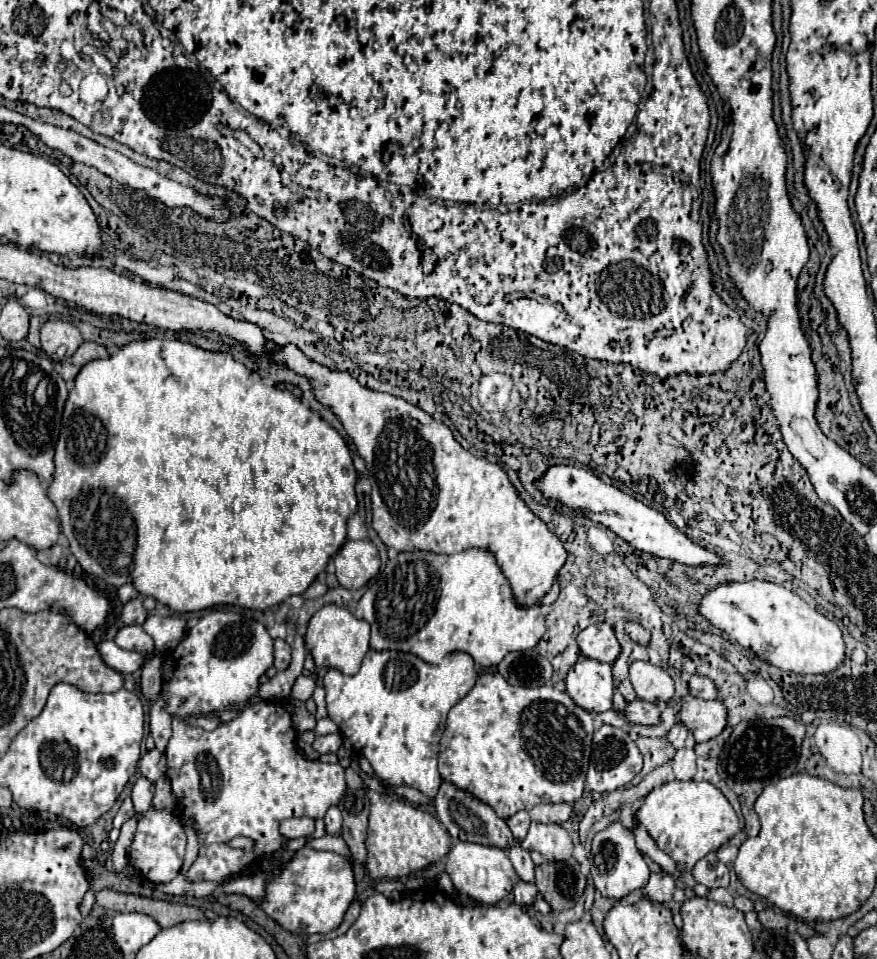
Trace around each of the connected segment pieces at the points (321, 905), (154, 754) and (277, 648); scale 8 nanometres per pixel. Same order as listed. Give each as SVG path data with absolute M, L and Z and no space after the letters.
M304 846L300 848L292 860L282 862L274 874L272 880L266 882L264 886L266 894L260 902L260 908L274 920L278 922L284 930L292 932L292 934L326 934L334 928L340 926L350 902L356 896L356 882L354 882L354 872L352 872L352 860L344 854L338 852L320 852L312 846Z
M148 750L142 758L140 758L140 774L146 776L148 780L156 782L164 772L166 772L166 758L160 750Z
M276 640L274 642L274 666L278 672L286 670L290 666L290 658L292 658L292 650L290 646L286 644L286 640Z

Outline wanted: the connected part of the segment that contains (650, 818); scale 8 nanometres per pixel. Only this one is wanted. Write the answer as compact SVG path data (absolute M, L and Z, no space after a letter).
M672 780L654 788L636 812L660 850L664 850L680 870L690 872L708 852L718 850L738 832L738 816L724 794L710 782Z

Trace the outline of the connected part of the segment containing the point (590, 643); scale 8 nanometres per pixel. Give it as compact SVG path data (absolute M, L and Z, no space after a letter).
M598 622L584 628L578 634L578 646L586 658L608 662L608 664L614 664L622 650L614 634L614 628L606 622Z

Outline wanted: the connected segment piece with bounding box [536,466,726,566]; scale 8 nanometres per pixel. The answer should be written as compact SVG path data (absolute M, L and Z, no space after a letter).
M554 466L546 472L544 478L540 478L536 482L536 486L542 490L542 494L546 498L554 498L554 500L562 502L564 506L590 518L592 522L598 522L598 524L610 528L616 536L620 536L622 540L626 540L630 546L634 546L640 552L648 552L658 558L670 558L670 560L676 560L686 566L722 566L722 564L726 564L726 560L720 554L692 542L684 532L680 532L674 524L670 524L664 518L664 514L660 514L658 510L642 504L640 500L620 492L614 486L604 484L598 476L594 476L592 472L588 472L584 468Z

